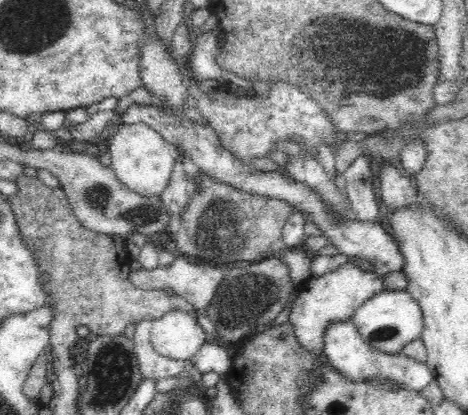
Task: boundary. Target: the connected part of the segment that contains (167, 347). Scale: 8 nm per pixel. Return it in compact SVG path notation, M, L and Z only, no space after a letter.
M170 310L164 317L153 320L150 342L158 355L170 359L192 359L211 339L207 333L198 325L197 318L178 310Z

